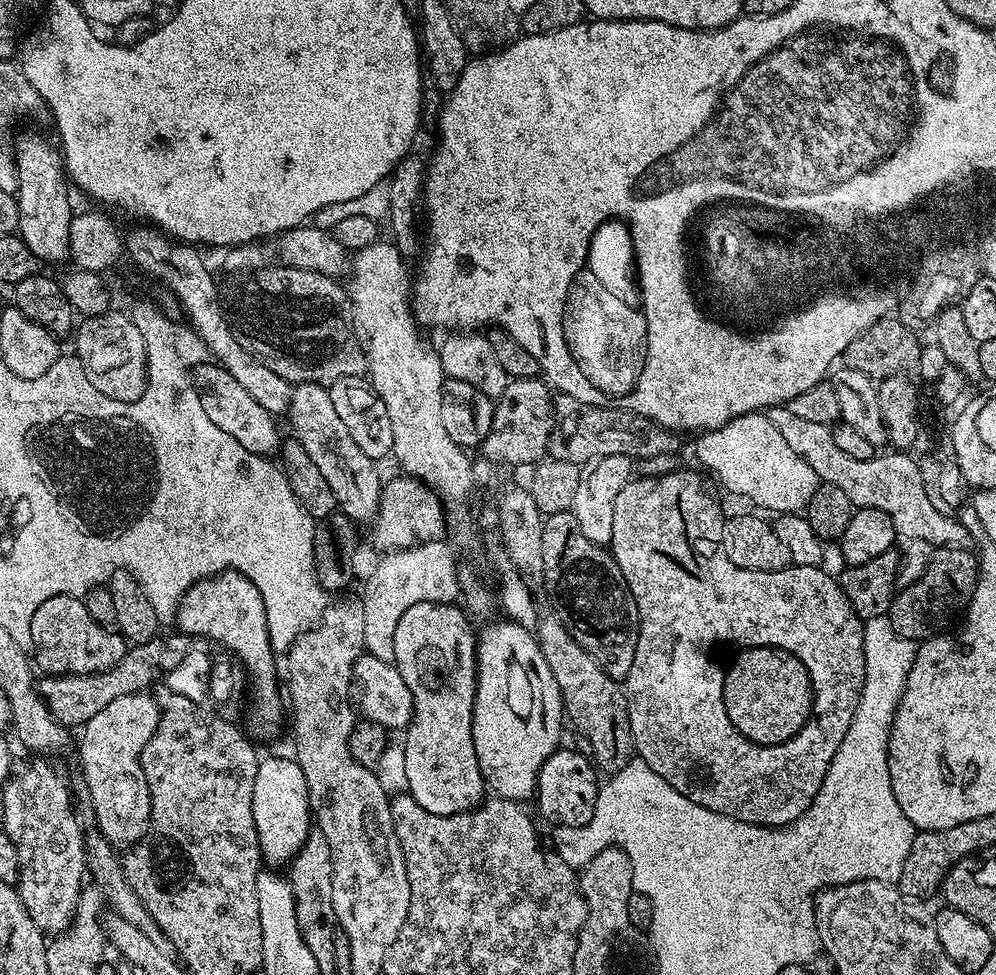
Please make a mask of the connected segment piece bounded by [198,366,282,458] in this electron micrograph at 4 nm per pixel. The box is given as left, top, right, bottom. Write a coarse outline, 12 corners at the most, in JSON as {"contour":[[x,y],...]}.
{"contour":[[225,368],[198,376],[202,410],[259,456],[279,453],[273,413]]}

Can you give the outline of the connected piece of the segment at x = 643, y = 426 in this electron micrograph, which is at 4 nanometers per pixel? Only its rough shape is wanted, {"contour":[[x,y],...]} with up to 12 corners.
{"contour":[[560,394],[547,451],[583,466],[677,451],[673,429]]}

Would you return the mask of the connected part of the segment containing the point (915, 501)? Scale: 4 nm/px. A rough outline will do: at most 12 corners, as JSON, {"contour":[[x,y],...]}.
{"contour":[[787,405],[766,415],[821,484],[853,509],[882,510],[897,537],[969,543],[956,516],[926,498],[907,451],[865,460],[829,425]]}

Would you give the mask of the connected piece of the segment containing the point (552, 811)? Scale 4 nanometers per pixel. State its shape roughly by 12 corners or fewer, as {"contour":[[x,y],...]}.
{"contour":[[557,748],[534,804],[553,825],[586,826],[601,781],[583,751]]}

